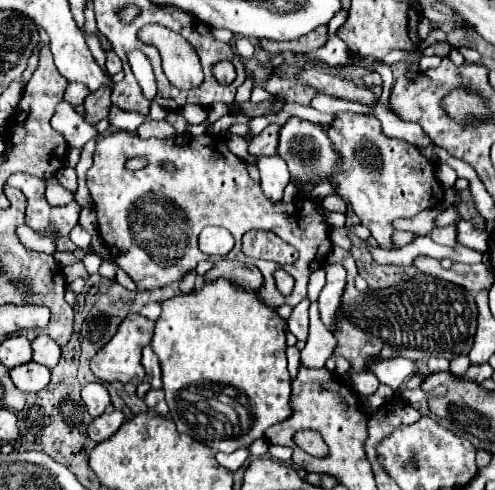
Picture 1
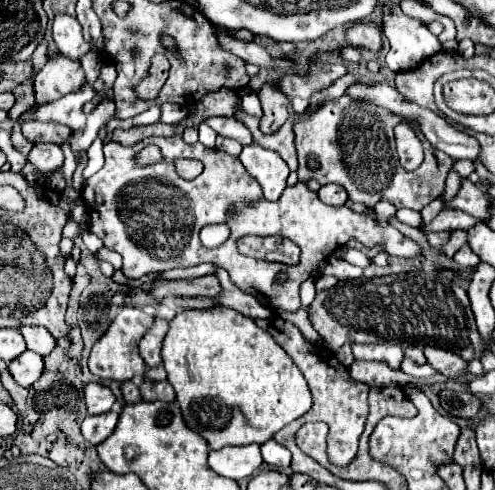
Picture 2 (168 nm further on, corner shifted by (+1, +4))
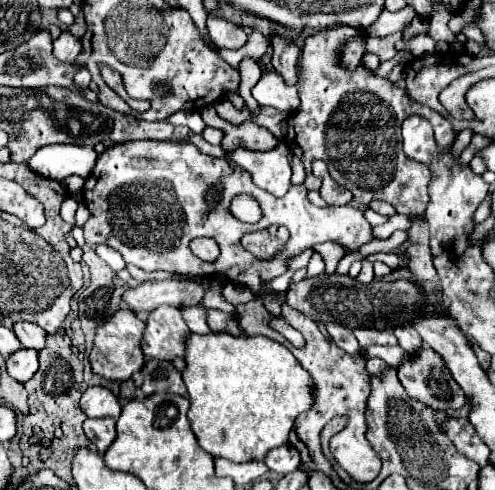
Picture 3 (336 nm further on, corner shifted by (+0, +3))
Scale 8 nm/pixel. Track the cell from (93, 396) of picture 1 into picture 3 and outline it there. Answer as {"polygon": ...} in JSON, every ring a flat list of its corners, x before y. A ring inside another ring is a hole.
{"polygon":[[92,386,88,388,80,398,80,408,88,418,118,418,120,416,120,404,116,396,104,388,104,386]]}

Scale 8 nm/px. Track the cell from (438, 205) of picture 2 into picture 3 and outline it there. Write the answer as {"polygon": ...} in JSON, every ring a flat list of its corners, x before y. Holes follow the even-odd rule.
{"polygon":[[470,129,461,131,455,138,453,143,453,155,458,157,461,152,470,144,474,133]]}

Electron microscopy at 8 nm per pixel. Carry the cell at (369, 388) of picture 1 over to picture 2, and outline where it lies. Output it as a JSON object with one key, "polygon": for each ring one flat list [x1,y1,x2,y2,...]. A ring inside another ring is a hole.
{"polygon":[[355,361,349,367,349,373,353,379,367,383,369,387,385,387,385,385,399,385,405,387,411,383,411,377,405,375,403,371,393,371,387,363,383,361]]}

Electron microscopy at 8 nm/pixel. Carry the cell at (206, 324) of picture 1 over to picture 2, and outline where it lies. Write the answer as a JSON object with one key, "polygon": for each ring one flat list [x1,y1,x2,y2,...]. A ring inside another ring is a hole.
{"polygon":[[227,307,207,311,187,309,175,315,175,319,169,323,161,357,169,373,167,379,175,387,185,423,215,451,227,445,263,445,265,441,273,439,279,429,305,415,313,403,309,385,287,351,279,347,279,343,267,331,259,329,251,317]]}

